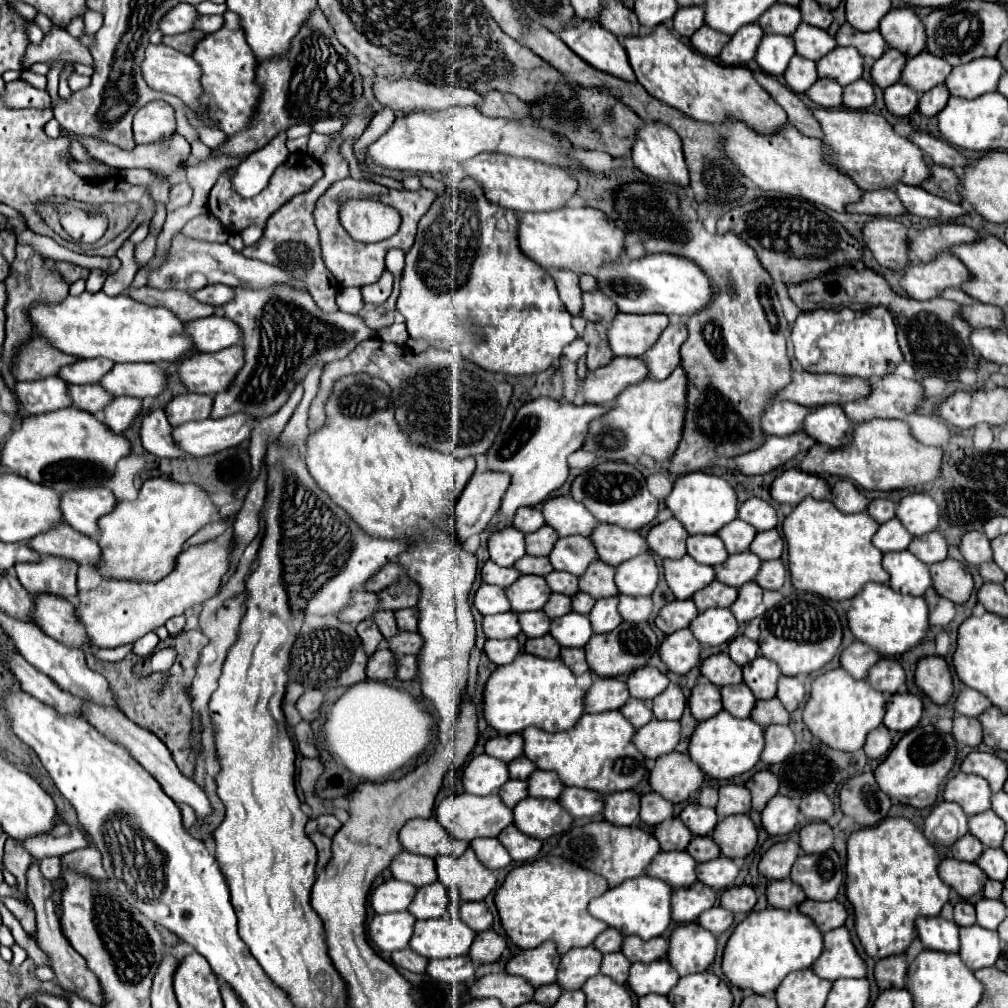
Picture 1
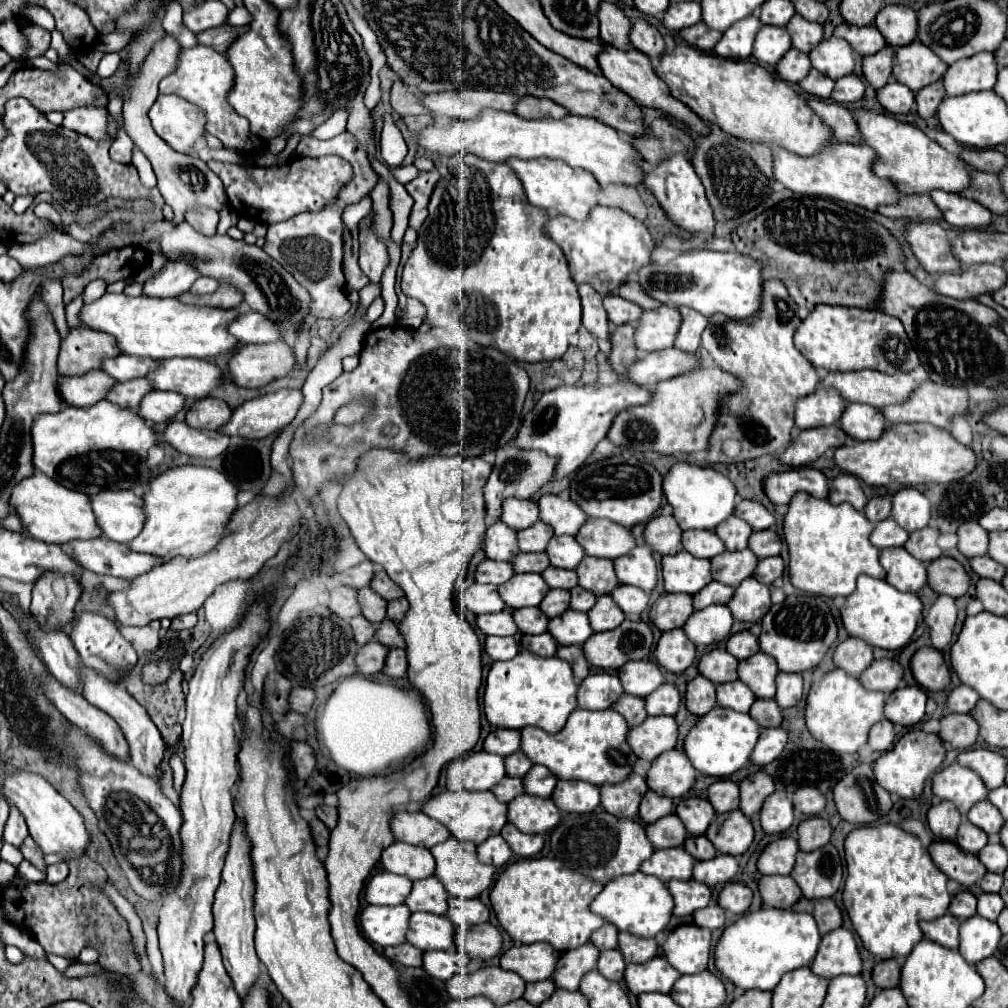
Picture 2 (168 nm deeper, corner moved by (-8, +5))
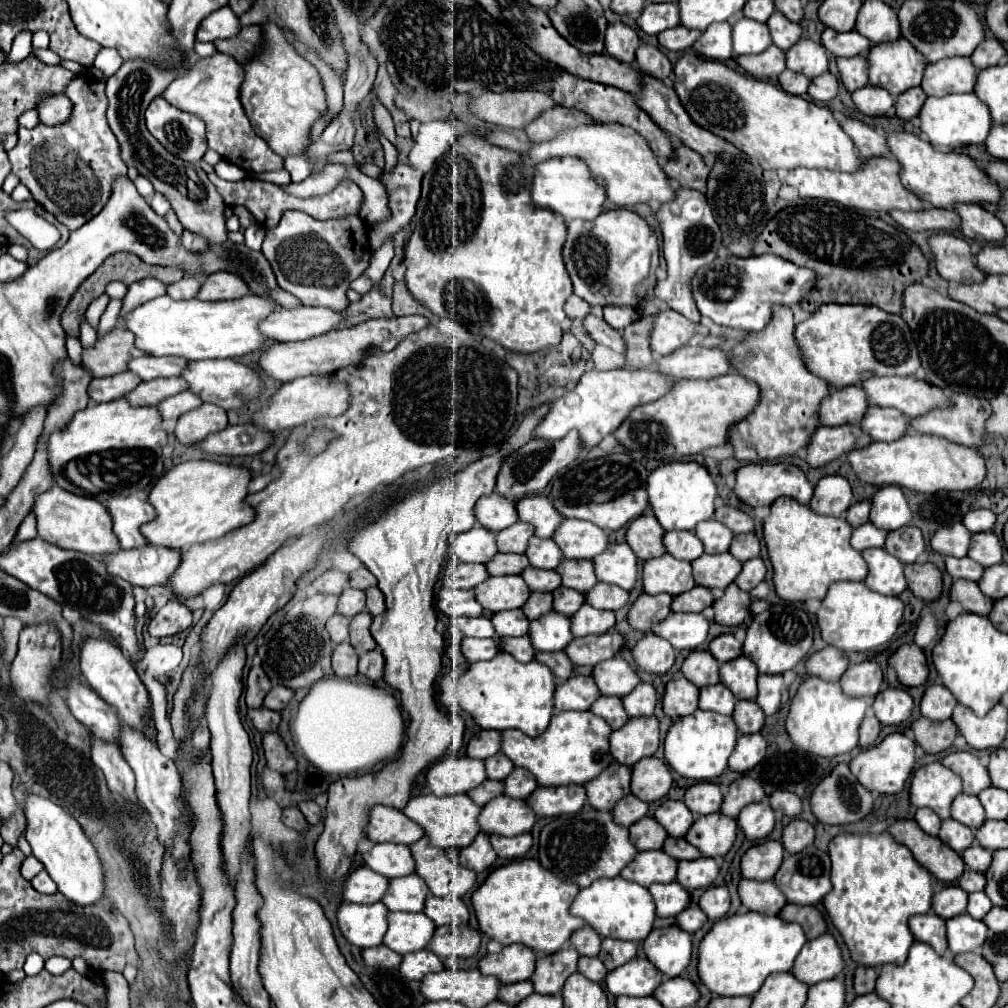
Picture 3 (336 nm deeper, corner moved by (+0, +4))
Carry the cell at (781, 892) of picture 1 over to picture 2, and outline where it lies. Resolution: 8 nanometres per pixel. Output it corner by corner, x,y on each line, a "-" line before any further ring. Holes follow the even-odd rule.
782,875
760,877
758,891
764,905
778,909
790,909
802,897
802,891
796,885
796,881
792,877
782,877

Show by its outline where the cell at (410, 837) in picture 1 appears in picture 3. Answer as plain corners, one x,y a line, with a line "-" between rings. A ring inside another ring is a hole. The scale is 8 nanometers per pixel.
388,806
372,808
366,832
372,842
396,842
406,846
426,836
420,824
410,820
402,810
388,808

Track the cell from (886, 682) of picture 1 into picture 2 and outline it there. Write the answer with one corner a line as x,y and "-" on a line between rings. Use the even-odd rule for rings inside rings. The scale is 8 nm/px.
880,659
874,661
862,675
860,683
870,691
892,693
902,681
902,667
894,659

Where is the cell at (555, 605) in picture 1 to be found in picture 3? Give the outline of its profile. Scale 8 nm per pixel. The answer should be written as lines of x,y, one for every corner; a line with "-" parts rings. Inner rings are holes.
532,592
522,610
528,616
528,620
536,620
538,616
548,614
552,610
552,594
548,594
548,592

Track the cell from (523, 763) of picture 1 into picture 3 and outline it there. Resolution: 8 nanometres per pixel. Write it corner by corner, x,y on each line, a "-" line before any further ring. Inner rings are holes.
502,752
486,760
486,772
488,772
488,778
492,780
504,780
512,772
512,768
514,768
512,760
508,760

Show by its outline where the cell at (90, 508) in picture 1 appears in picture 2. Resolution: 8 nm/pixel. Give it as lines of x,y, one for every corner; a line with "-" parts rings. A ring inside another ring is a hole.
100,491
92,495
92,509
104,537
130,543
144,527
144,499
132,491

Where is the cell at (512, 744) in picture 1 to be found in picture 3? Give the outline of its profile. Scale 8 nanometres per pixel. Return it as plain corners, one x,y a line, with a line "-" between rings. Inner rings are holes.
480,730
470,742
468,742
468,756
470,758
480,758
480,760
486,760
494,754
500,752
500,738
502,734
498,730

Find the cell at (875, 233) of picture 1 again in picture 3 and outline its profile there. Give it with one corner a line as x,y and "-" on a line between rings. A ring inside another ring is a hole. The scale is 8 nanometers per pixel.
938,232
928,238
928,244
932,248
936,272
944,280
962,284
984,280
984,272
980,272
976,264
972,264
972,248
966,240
950,232

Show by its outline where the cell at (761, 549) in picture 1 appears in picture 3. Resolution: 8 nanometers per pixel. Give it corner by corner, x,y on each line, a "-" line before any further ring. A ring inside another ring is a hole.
750,532
750,534
738,534
736,540
732,540
730,552
740,562
746,562
750,558
760,556
760,540
758,540
758,536
754,532

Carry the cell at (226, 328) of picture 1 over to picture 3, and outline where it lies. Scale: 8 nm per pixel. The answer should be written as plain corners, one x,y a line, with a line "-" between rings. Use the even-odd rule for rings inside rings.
276,308
264,320
260,320
258,328
266,336
268,342
290,342
290,340
308,340
332,330
342,318
326,308
296,308
284,310

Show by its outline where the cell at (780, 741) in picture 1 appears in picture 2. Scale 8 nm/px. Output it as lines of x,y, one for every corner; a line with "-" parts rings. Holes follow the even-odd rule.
782,727
762,729
760,739
756,743
756,751
752,751
752,763
758,767
772,763
782,753
786,739
788,739
788,733

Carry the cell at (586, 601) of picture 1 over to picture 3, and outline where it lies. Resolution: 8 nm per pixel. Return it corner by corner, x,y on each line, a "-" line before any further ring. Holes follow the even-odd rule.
560,586
556,588
554,594
554,610
564,614
564,616
574,616
580,606
584,604
584,594
572,590
572,588
566,588
566,586

